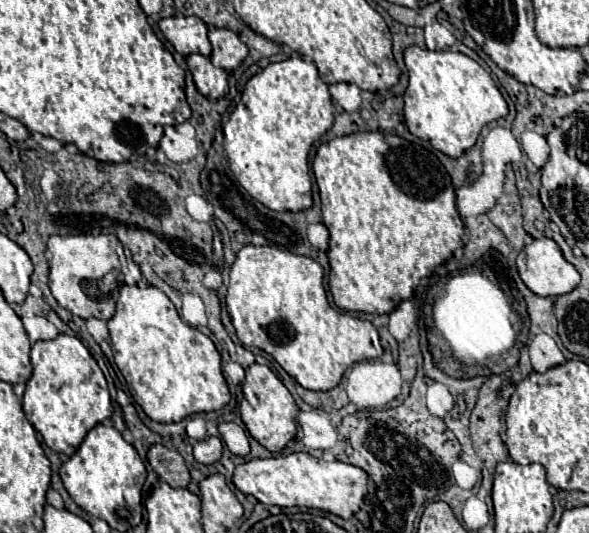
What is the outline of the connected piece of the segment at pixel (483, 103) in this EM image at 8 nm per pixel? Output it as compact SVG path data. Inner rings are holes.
M410 46L404 50L404 64L408 68L408 88L404 92L404 120L408 130L450 158L462 156L476 144L480 130L488 122L508 112L506 100L492 76L462 52L430 52Z

